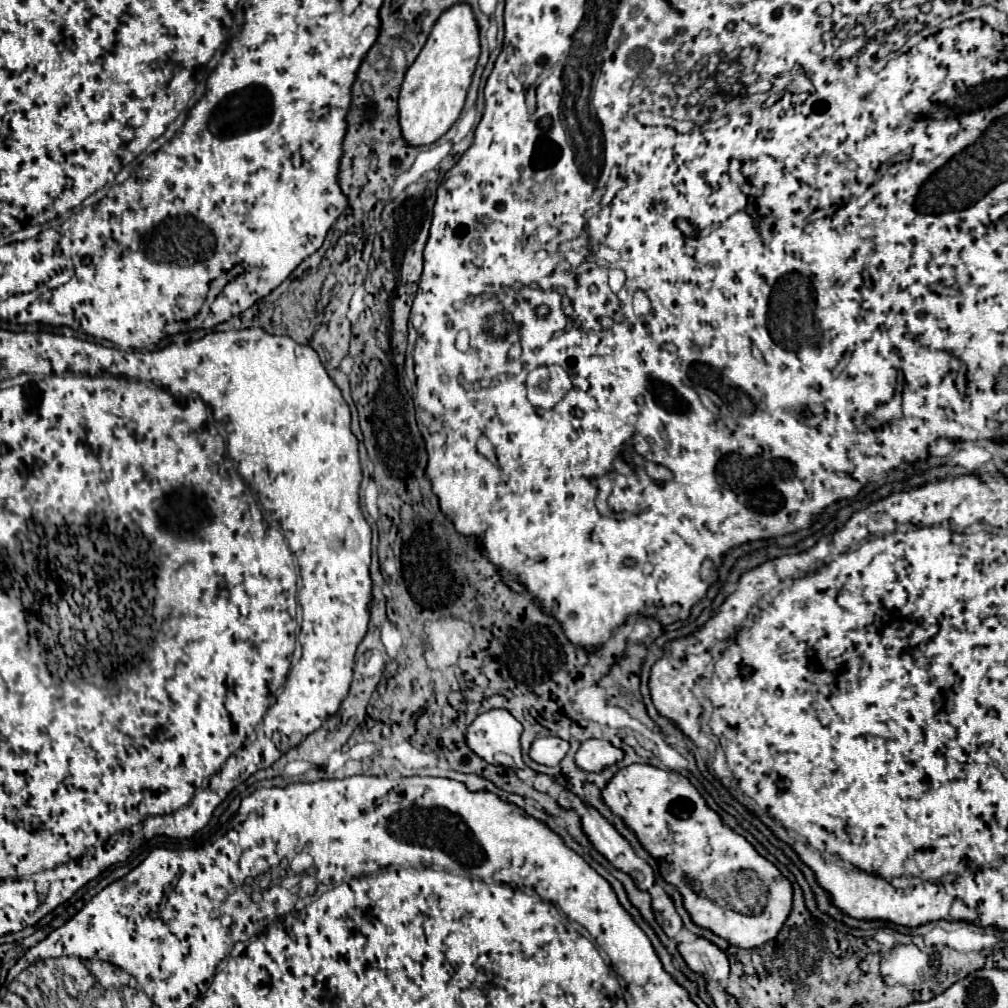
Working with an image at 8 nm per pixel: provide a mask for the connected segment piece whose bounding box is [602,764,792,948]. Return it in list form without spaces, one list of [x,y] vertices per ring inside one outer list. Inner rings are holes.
[[[630,764],[626,768],[620,768],[612,776],[612,780],[602,790],[602,800],[636,834],[648,854],[658,860],[662,878],[682,894],[684,908],[688,910],[696,926],[714,932],[716,936],[728,940],[730,946],[738,948],[758,948],[758,944],[772,940],[780,932],[786,916],[790,914],[790,882],[780,874],[774,864],[762,858],[752,844],[748,844],[740,834],[732,832],[728,826],[722,824],[720,816],[716,816],[716,812],[706,806],[706,802],[688,782],[688,778],[678,772],[660,770],[650,764]]]

